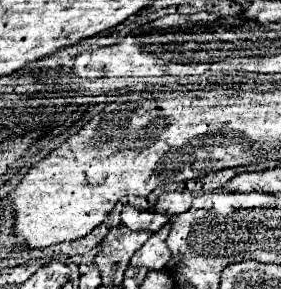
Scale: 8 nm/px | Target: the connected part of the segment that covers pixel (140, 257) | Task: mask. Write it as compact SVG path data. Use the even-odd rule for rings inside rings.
M166 223L160 231L156 231L130 259L132 267L148 267L162 271L170 259L170 249L166 245L166 237L170 233L170 223Z

